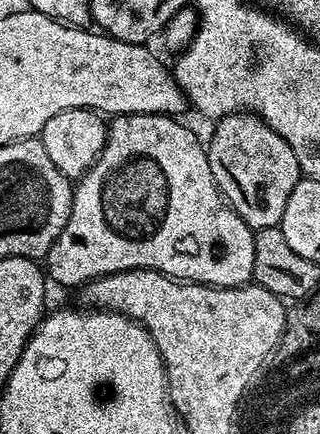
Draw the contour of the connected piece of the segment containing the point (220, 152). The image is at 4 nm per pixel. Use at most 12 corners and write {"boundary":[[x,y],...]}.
{"boundary":[[254,112],[226,115],[206,156],[253,231],[279,226],[302,178]]}

